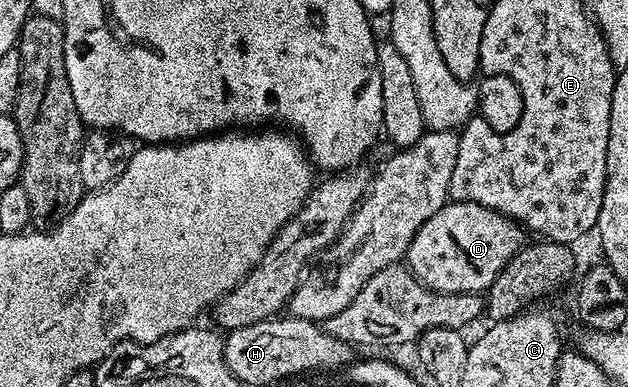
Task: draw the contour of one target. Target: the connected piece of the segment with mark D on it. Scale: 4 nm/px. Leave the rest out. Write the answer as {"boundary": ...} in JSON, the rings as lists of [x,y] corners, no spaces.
{"boundary":[[[451,201],[424,223],[417,235],[413,235],[405,264],[422,285],[435,293],[482,294],[493,279],[497,279],[501,267],[523,248],[523,236],[523,226],[496,209],[468,201]]]}

